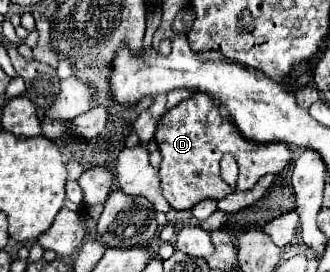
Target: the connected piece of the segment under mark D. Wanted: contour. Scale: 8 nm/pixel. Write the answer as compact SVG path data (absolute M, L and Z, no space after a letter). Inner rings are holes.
M193 94L191 98L179 102L175 108L167 110L157 124L155 142L163 156L159 168L161 190L165 200L175 210L189 210L207 198L221 200L233 192L251 190L261 176L279 174L285 170L293 156L287 144L255 144L243 138L231 120L221 118L215 102L207 98L207 94ZM225 154L231 154L239 164L239 178L235 186L225 184L219 174L219 162Z

